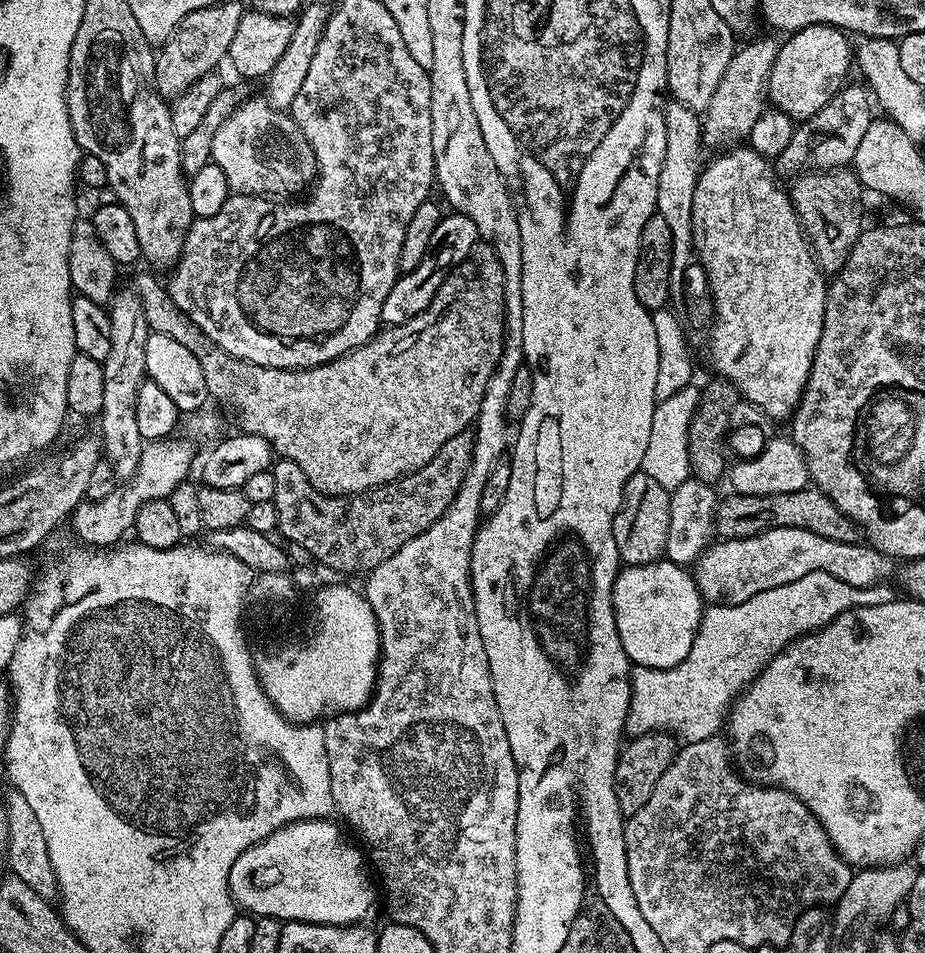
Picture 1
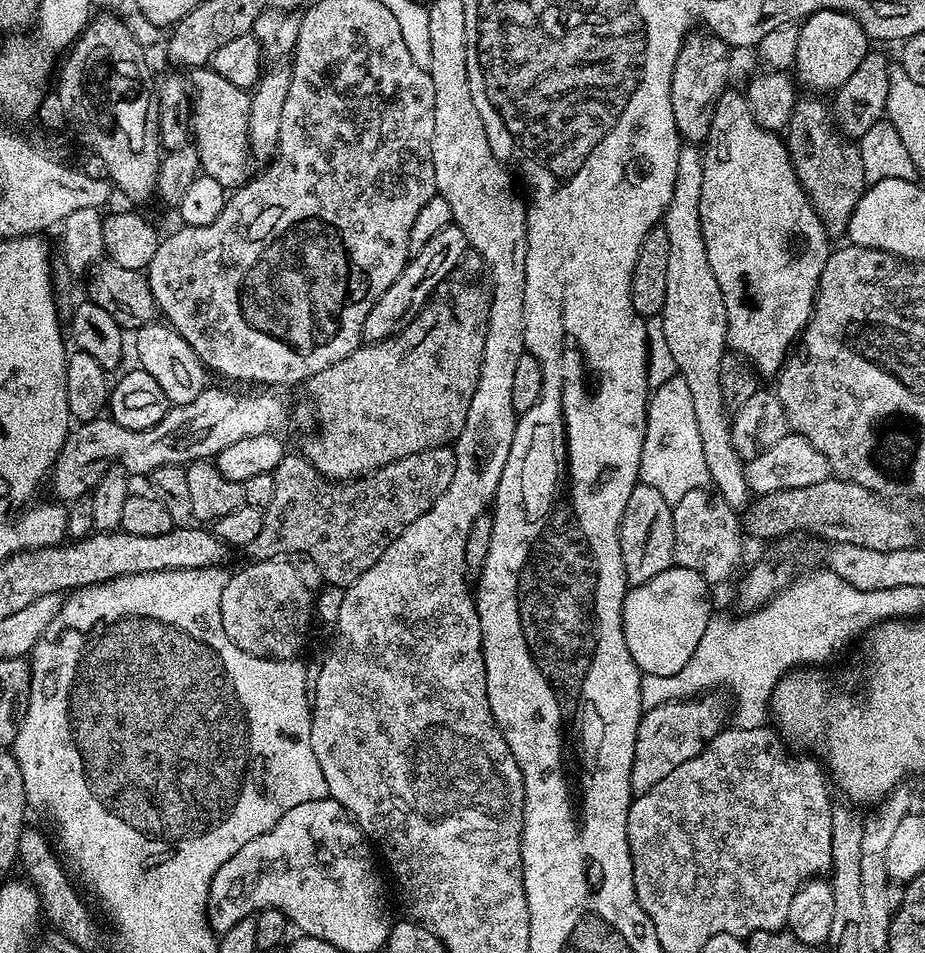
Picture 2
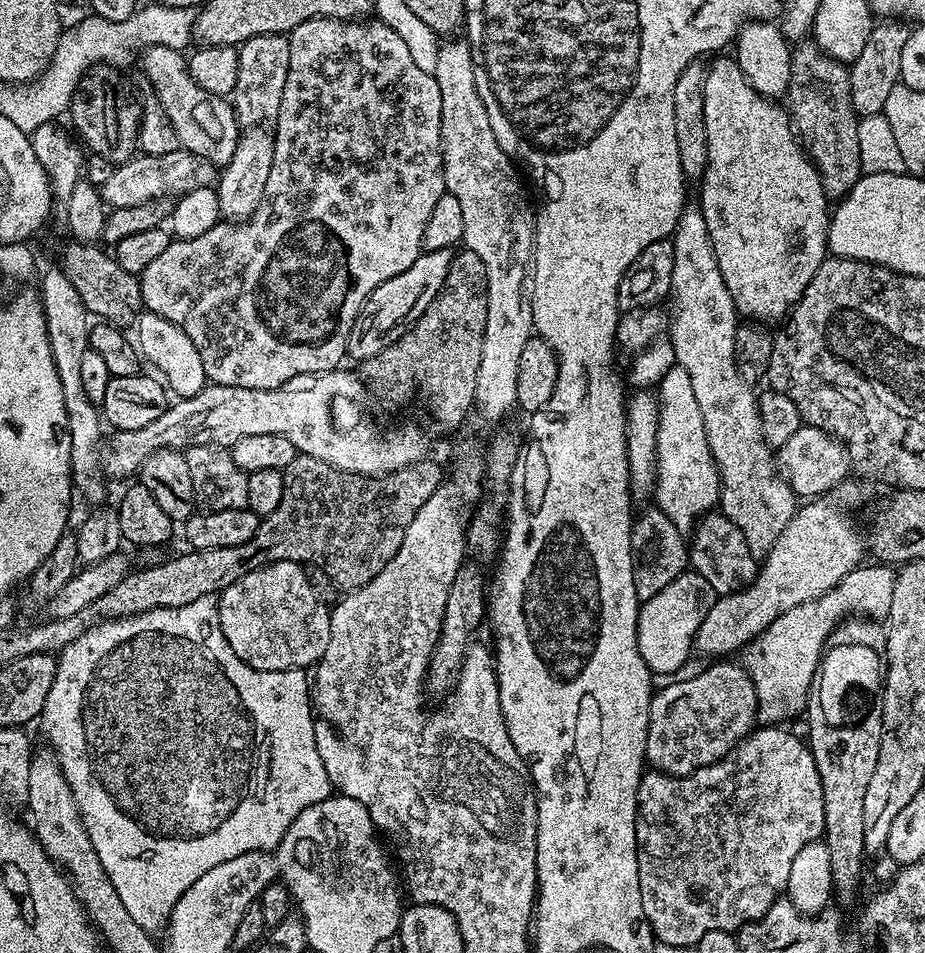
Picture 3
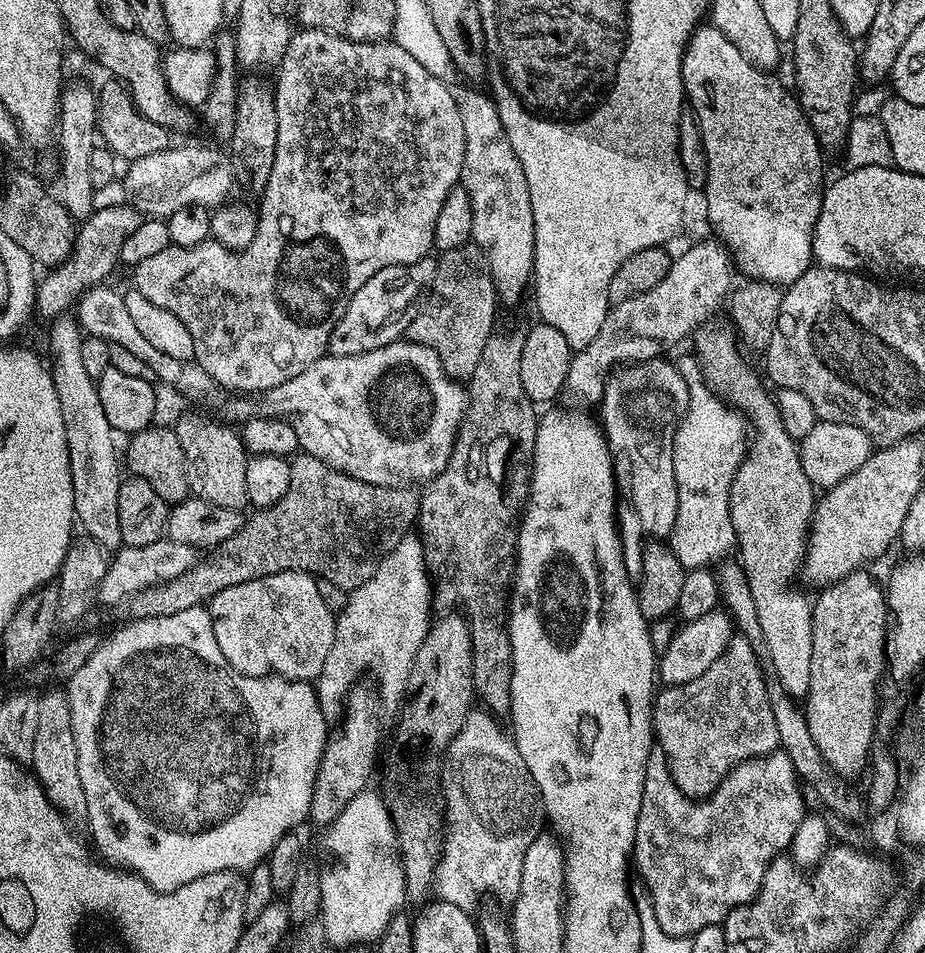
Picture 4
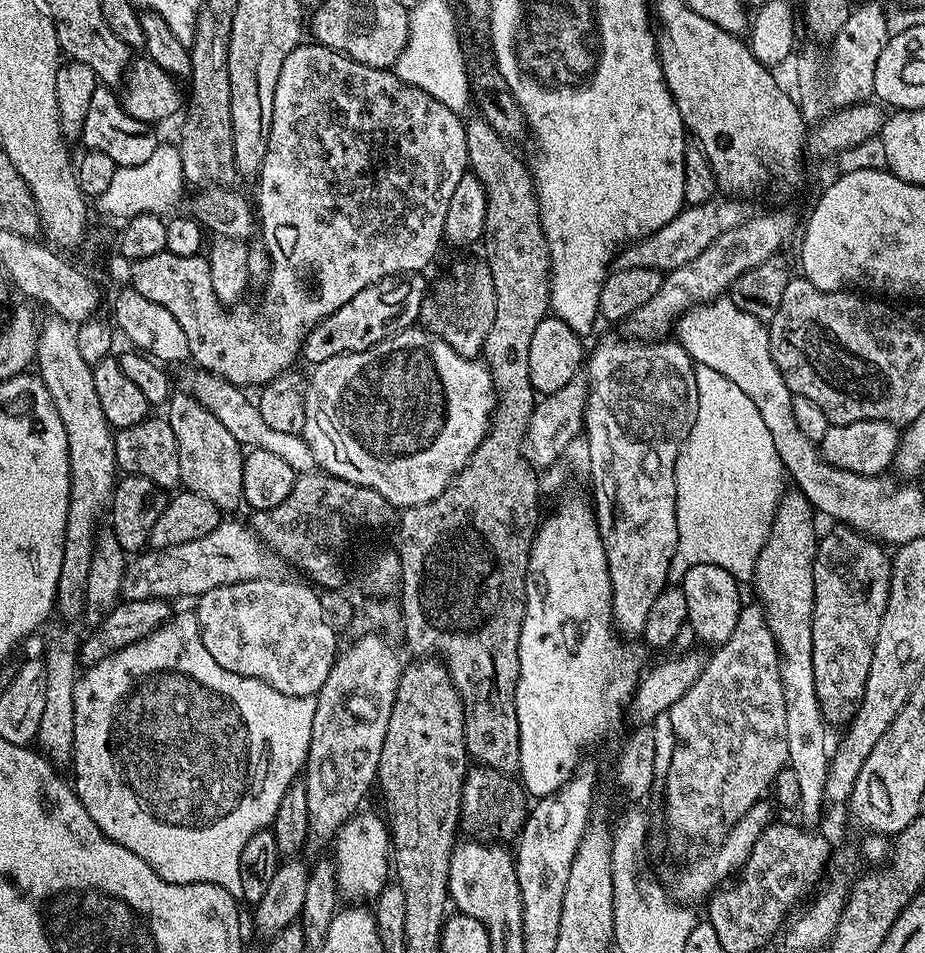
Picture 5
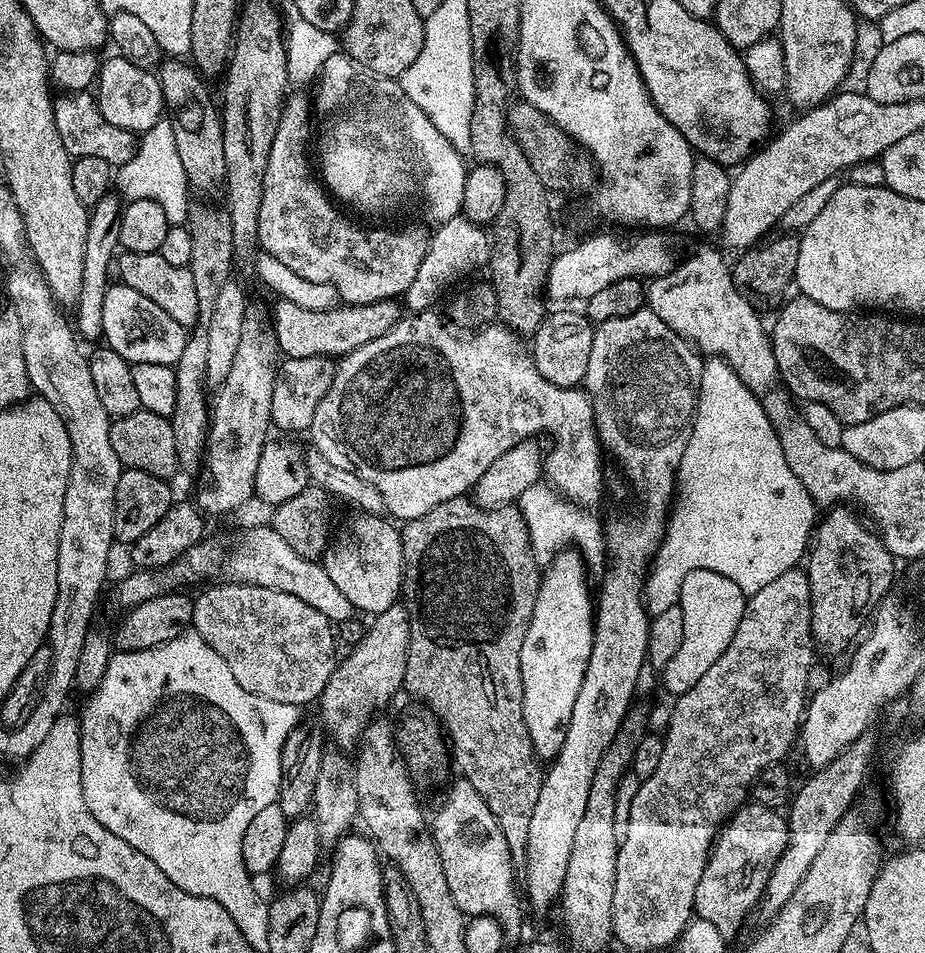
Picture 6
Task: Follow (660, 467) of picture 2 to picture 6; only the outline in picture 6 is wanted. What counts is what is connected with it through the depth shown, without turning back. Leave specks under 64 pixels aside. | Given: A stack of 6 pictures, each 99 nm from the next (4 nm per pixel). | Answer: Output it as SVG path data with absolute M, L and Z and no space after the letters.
M709 359L702 370L700 397L696 403L696 421L692 423L690 442L686 442L686 450L682 454L682 462L676 470L676 479L678 481L678 495L674 500L675 511L671 513L670 519L667 521L666 535L650 565L650 571L647 573L644 582L644 602L648 606L649 613L655 614L662 610L670 610L679 605L682 582L685 581L686 574L690 574L690 570L709 568L710 570L714 570L714 574L722 574L726 578L730 578L730 582L744 584L742 588L744 591L745 588L748 588L749 582L754 578L752 568L795 569L805 559L815 526L818 522L818 512L816 516L818 505L811 494L809 494L809 491L806 490L804 484L798 480L794 474L794 470L790 470L780 436L776 433L776 428L772 425L770 418L766 414L761 397L753 392L745 384L744 379L722 359Z

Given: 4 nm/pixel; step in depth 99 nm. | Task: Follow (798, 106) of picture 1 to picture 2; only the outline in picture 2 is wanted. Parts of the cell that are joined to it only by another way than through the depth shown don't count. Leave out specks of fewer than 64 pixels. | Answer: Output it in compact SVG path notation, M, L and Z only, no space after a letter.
M818 10L800 24L794 65L795 79L801 85L804 83L806 87L813 88L816 91L813 93L835 93L837 88L844 85L846 78L850 78L850 74L858 70L862 58L866 58L869 51L870 37L866 34L866 30L862 30L855 16L838 10Z

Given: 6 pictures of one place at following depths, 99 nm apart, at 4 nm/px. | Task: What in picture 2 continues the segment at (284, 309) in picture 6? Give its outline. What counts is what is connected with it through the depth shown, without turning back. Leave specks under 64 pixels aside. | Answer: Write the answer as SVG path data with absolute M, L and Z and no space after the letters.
M450 223L438 230L438 234L434 234L434 238L430 238L430 242L426 242L426 246L422 246L422 250L409 259L402 274L394 278L390 290L386 290L386 294L374 302L370 314L366 314L363 339L368 342L385 340L404 329L424 309L432 291L439 286L442 278L446 278L446 274L450 274L450 270L454 270L454 266L458 266L467 251L468 239L458 225Z

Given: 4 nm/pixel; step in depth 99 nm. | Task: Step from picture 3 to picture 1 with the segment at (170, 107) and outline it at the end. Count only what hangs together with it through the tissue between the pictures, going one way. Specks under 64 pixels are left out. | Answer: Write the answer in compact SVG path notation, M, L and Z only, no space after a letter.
M263 95L255 96L239 104L234 114L230 114L230 118L218 126L218 134L214 134L212 139L211 163L226 174L226 182L233 193L269 198L299 197L305 190L311 189L316 178L314 150L287 111L270 106Z

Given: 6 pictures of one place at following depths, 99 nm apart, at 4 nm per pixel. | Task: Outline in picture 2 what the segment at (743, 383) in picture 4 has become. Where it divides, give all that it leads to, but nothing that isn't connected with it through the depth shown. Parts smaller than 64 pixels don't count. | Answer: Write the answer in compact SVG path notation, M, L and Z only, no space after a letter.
M696 146L681 147L678 154L678 178L664 211L662 226L670 242L670 258L666 265L666 302L660 311L667 345L674 356L679 376L690 386L694 401L694 416L698 418L698 434L702 434L702 454L706 454L708 479L715 491L732 508L743 510L750 503L745 461L732 441L729 413L724 413L726 401L720 397L720 367L728 348L728 319L718 278L710 270L706 238L702 238L702 152Z

